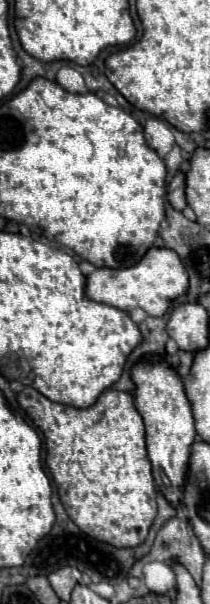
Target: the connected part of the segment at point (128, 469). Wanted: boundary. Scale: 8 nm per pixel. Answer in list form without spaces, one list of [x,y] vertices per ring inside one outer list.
[[[25,387],[17,393],[21,409],[31,417],[35,427],[45,435],[45,465],[53,475],[59,499],[73,519],[73,523],[89,537],[109,543],[113,547],[137,547],[145,541],[147,531],[157,515],[155,481],[151,475],[151,461],[145,449],[145,427],[139,411],[135,409],[133,395],[117,389],[105,389],[95,405],[75,409],[69,405],[53,403],[37,389]]]

